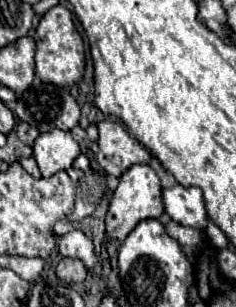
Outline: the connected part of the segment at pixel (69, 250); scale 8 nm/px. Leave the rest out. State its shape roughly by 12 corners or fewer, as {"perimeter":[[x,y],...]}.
{"perimeter":[[82,231],[60,237],[58,251],[64,257],[96,263],[92,241]]}

